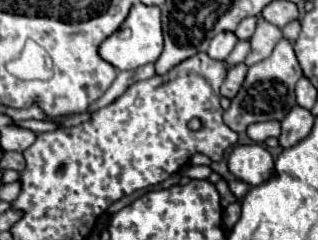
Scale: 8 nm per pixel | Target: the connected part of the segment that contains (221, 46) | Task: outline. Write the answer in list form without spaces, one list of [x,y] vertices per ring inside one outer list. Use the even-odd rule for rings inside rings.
[[[218,32],[218,34],[210,40],[210,48],[208,48],[210,58],[214,58],[214,60],[224,60],[224,58],[232,52],[232,48],[234,48],[236,42],[238,42],[238,38],[234,36],[234,32]]]

